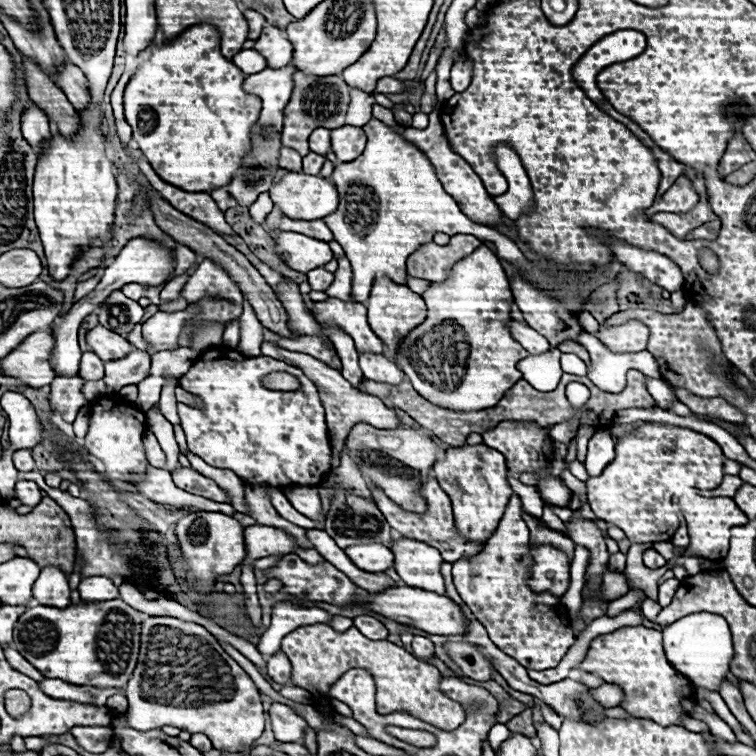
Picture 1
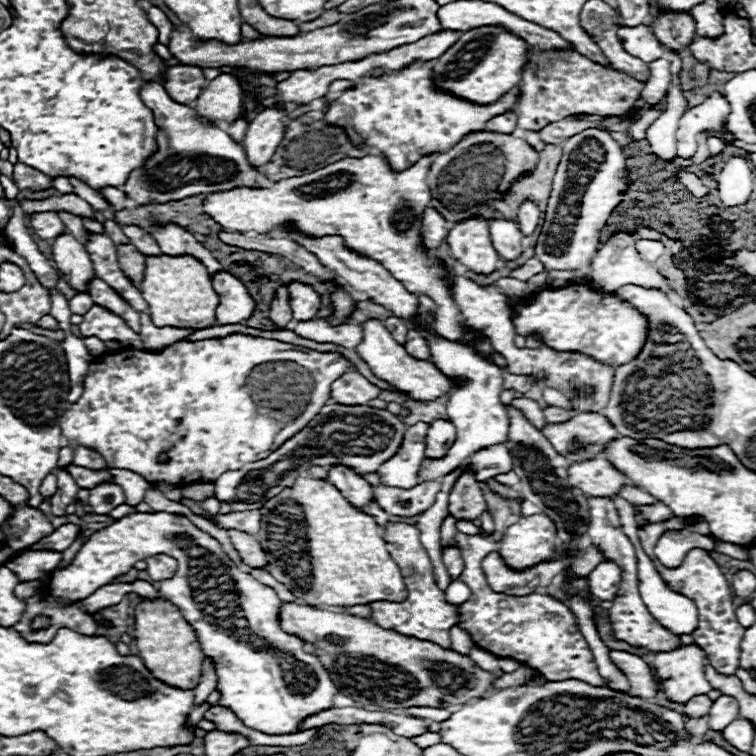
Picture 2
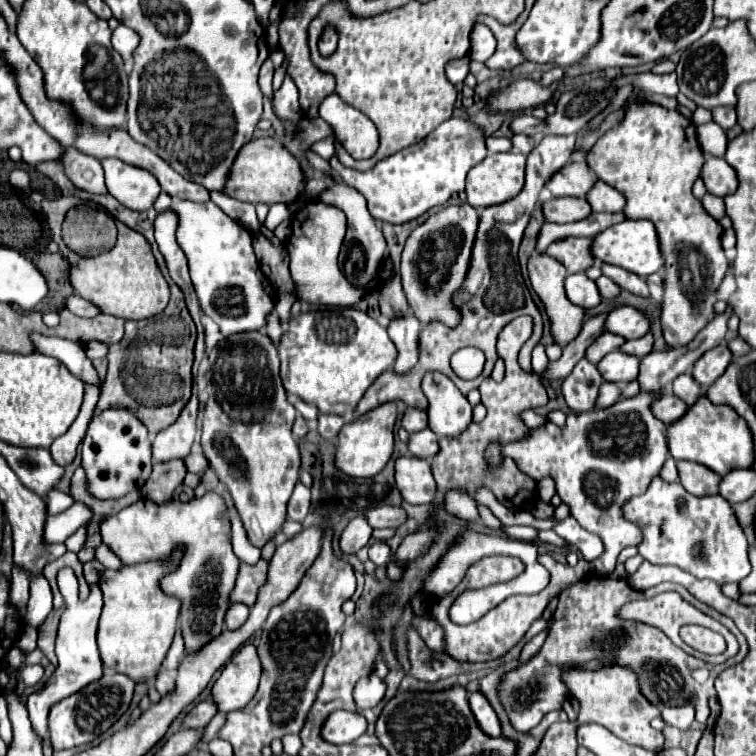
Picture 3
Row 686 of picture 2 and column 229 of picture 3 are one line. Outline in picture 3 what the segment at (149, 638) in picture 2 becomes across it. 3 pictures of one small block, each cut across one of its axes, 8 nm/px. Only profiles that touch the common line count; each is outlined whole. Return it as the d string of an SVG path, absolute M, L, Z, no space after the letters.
M254 138L250 140L238 154L232 172L226 182L226 194L242 200L242 202L264 202L264 204L292 204L300 196L300 184L304 184L304 172L300 170L300 162L288 152L288 148L278 138Z

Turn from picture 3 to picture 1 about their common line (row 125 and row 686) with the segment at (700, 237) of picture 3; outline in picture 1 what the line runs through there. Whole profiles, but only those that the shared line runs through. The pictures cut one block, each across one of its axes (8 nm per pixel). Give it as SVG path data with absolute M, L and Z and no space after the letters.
M624 626L612 634L594 638L580 670L620 686L626 694L620 706L632 716L648 716L658 724L680 724L680 716L690 714L696 702L694 684L686 676L680 676L664 656L662 632L646 626Z

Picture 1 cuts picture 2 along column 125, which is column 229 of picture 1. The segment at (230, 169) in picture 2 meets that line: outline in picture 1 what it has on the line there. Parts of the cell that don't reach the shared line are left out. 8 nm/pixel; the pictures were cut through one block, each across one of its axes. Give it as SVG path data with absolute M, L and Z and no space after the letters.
M288 64L284 68L264 68L262 72L250 74L248 80L244 80L244 90L260 96L262 112L256 122L256 128L252 128L252 152L248 152L248 156L244 156L244 166L232 178L232 182L226 186L228 192L234 196L234 200L240 206L250 206L258 198L258 194L266 192L272 186L272 176L276 174L276 168L278 168L282 110L284 110L284 104L290 100L294 72L296 72L296 68L292 64Z

